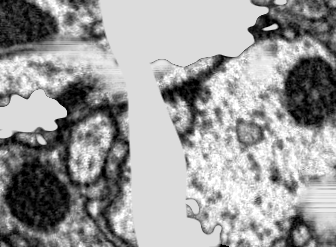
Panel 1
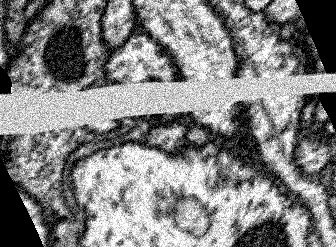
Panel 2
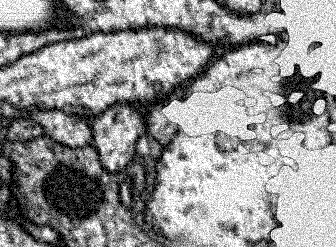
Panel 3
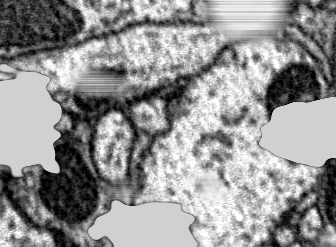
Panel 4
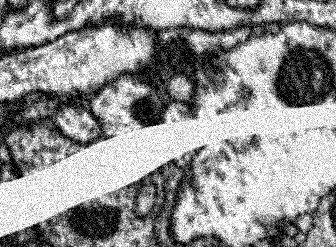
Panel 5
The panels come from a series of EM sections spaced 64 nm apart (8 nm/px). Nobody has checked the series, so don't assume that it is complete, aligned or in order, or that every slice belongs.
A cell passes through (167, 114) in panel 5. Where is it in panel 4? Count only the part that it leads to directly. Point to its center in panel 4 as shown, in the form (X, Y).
(150, 115)

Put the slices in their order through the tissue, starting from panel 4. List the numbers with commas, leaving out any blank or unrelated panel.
4, 1, 3, 2, 5

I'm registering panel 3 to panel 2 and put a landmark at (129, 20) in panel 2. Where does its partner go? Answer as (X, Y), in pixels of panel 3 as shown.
(80, 123)

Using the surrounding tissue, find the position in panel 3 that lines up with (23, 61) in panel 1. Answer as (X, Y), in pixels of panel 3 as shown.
(46, 56)

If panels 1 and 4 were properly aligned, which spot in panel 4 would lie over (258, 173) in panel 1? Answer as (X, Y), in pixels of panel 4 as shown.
(238, 177)

